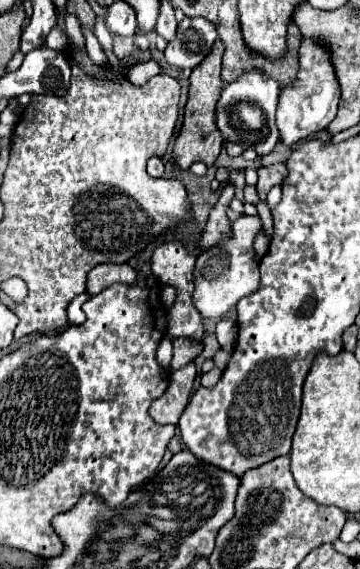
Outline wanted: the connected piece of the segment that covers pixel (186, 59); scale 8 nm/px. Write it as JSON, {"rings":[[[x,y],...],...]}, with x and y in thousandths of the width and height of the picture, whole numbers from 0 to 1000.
{"rings":[[[511,30],[494,40],[494,58],[478,76],[467,76],[456,100],[472,114],[500,121],[539,121],[589,86],[606,69],[594,40],[561,30]]]}

